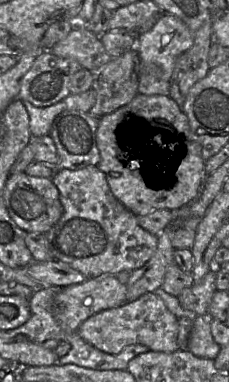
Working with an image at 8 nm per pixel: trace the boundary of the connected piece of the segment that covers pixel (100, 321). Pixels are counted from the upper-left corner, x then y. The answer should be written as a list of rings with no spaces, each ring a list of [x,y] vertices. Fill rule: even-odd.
[[[154,292],[92,315],[79,326],[77,333],[86,342],[111,355],[119,354],[125,347],[134,344],[145,345],[155,352],[173,353],[179,350],[177,317]]]

